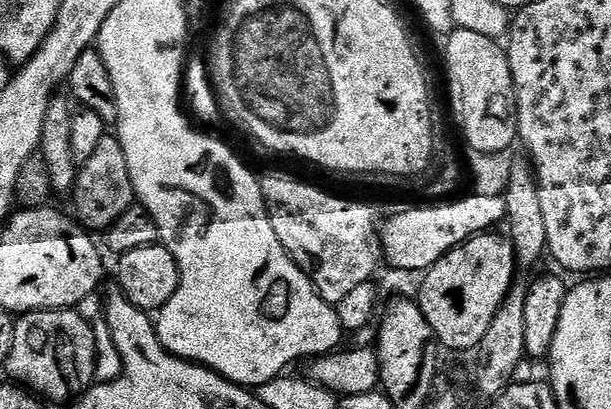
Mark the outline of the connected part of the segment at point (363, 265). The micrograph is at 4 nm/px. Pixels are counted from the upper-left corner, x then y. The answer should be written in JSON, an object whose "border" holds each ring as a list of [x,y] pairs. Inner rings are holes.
{"border":[[[263,175],[261,179],[263,185],[263,199],[267,202],[267,216],[271,219],[273,225],[273,233],[277,233],[277,241],[281,241],[281,245],[289,253],[289,257],[303,270],[309,277],[309,281],[317,289],[317,293],[325,302],[332,305],[338,305],[341,301],[345,301],[345,297],[353,289],[357,289],[357,285],[365,285],[372,282],[376,277],[375,270],[378,269],[379,263],[383,256],[383,245],[380,239],[381,223],[375,220],[375,211],[371,207],[366,207],[363,203],[354,203],[351,199],[342,199],[339,195],[330,195],[327,191],[322,191],[319,187],[314,187],[311,183],[302,183],[299,179],[290,179],[287,175]]]}

